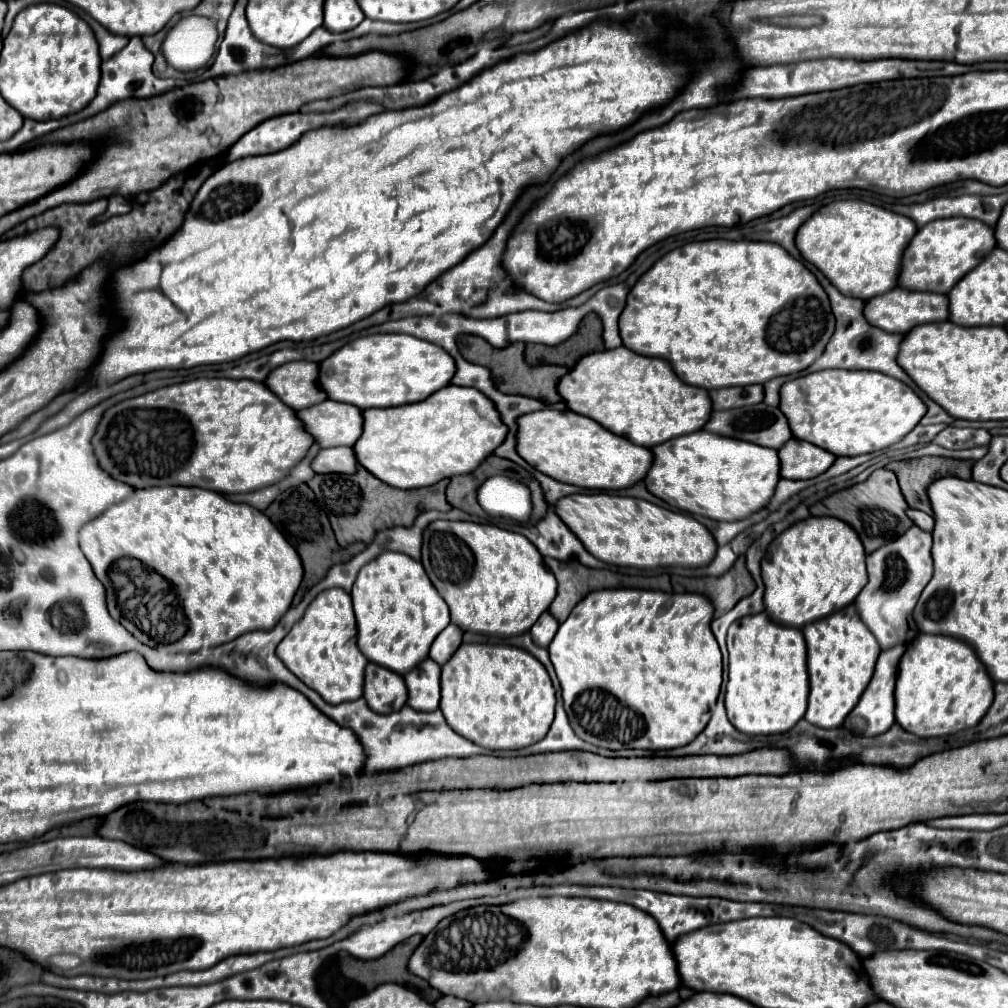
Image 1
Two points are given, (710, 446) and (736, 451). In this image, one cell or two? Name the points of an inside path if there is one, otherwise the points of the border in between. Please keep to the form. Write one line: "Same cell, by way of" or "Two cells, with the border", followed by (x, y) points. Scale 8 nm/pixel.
Same cell, by way of (723, 451)

